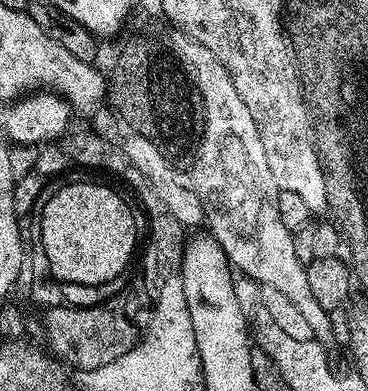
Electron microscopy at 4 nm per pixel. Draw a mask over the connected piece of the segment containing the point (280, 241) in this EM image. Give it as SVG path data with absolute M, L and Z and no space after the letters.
M173 28L170 31L170 34L163 38L168 53L176 59L187 76L195 76L197 86L203 91L207 104L208 131L202 136L195 151L197 159L193 162L191 173L201 203L205 206L208 233L229 257L230 267L236 268L246 278L255 279L262 286L270 286L278 292L283 292L283 296L287 296L287 300L291 300L291 304L295 304L295 308L299 308L299 312L307 319L314 335L325 340L333 326L332 320L329 319L332 317L330 311L325 310L323 304L318 304L315 296L311 296L305 266L299 260L299 256L295 256L292 233L283 228L283 220L279 220L278 188L275 176L271 176L271 167L267 165L267 152L263 152L263 140L259 140L259 128L255 128L255 116L251 116L247 104L243 104L243 96L235 92L235 84L227 68L223 68L219 60L215 60L215 55L209 49L203 48L199 40L187 36L181 30Z

